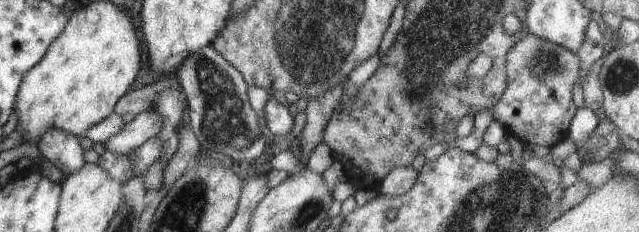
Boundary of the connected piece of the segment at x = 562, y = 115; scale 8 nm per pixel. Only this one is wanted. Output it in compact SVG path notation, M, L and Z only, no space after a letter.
M529 33L506 52L505 68L506 85L492 106L492 118L504 126L506 134L550 149L567 136L566 130L577 110L571 101L571 88L579 71L577 54Z

